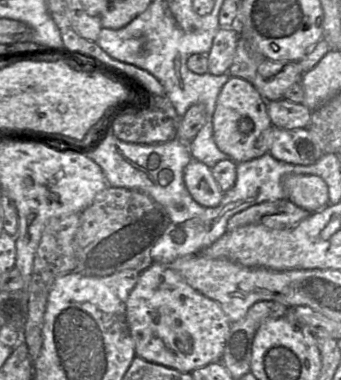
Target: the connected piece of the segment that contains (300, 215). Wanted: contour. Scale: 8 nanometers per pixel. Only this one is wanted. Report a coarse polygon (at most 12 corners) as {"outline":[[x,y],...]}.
{"outline":[[288,199],[234,214],[227,231],[262,223],[290,228],[311,212]]}

